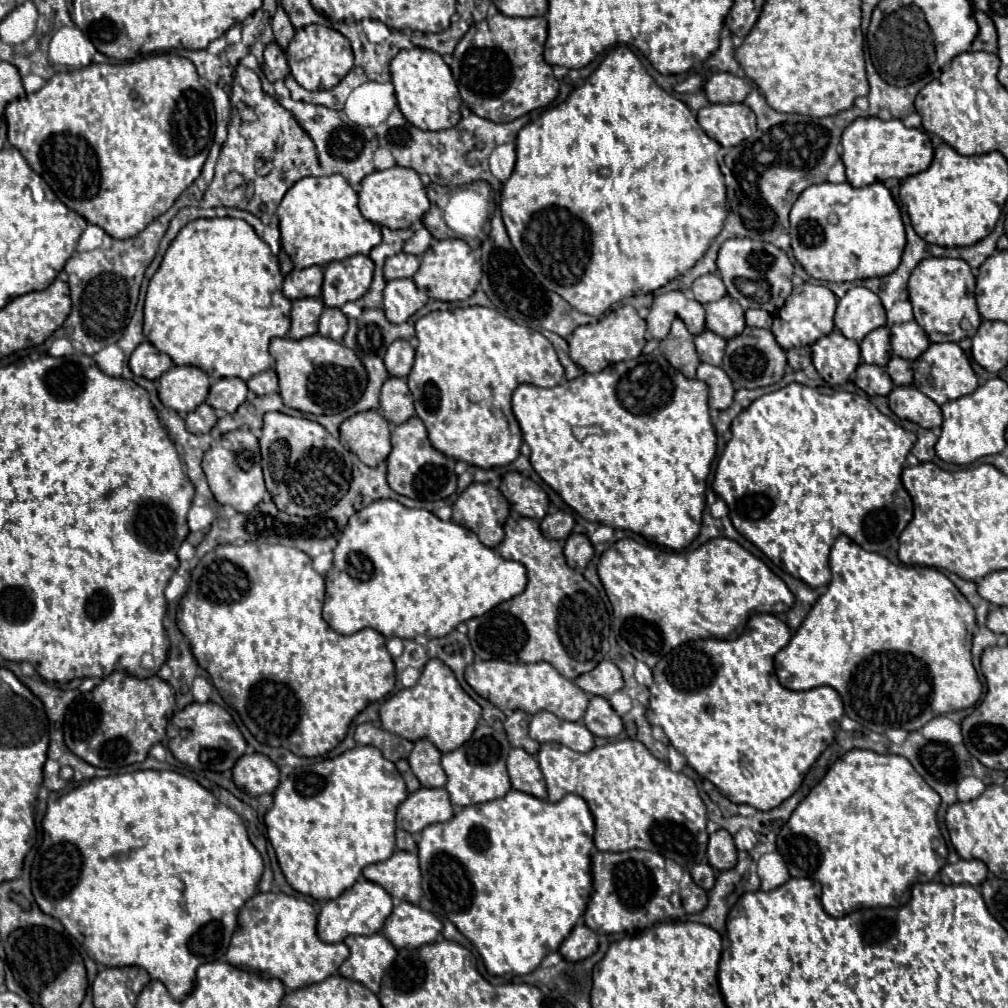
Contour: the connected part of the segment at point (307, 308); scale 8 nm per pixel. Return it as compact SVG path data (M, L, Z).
M303 297L295 299L291 307L291 339L303 339L307 335L317 333L319 315L323 311L323 301L319 297Z

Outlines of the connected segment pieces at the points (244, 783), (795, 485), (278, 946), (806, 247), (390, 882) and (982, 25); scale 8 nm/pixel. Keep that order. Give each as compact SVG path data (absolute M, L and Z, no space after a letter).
M243 755L233 767L233 781L251 797L259 797L263 793L273 793L277 789L279 769L267 755Z
M791 383L783 389L777 389L773 393L767 393L759 399L755 399L745 411L739 413L739 417L731 423L731 433L733 437L727 441L723 455L719 459L717 471L715 471L715 479L713 479L713 489L715 493L727 503L729 511L729 519L733 523L733 527L747 537L755 547L759 547L773 563L781 565L789 575L793 575L795 579L805 581L811 587L819 587L819 585L827 585L831 579L829 573L829 551L831 545L835 543L835 539L839 535L847 535L849 539L855 539L855 543L859 543L865 551L875 551L885 555L887 551L895 551L899 545L899 535L903 531L903 509L905 509L905 525L911 521L913 517L913 503L909 493L905 491L903 483L901 483L901 471L905 465L905 457L911 451L913 443L915 443L915 435L905 431L903 427L895 425L887 415L883 415L875 405L871 405L865 397L859 397L855 393L847 393L847 391L827 391L827 389L811 389L799 383Z
M257 893L251 899L245 901L245 905L239 909L237 915L237 931L231 937L229 949L225 953L225 959L233 967L245 967L255 973L261 973L265 977L275 977L281 979L287 989L299 989L317 981L323 981L331 975L337 973L339 963L347 959L347 945L345 943L323 943L317 937L315 931L315 909L301 897L295 895L285 895L285 893Z
M819 183L807 187L791 209L791 247L795 259L801 263L807 275L831 281L845 283L867 277L883 277L893 273L901 263L901 253L905 247L905 229L897 203L893 201L889 189L883 183L873 183L865 187L851 187L849 183Z
M395 851L387 861L367 865L363 875L365 879L381 885L391 897L399 901L421 901L421 873L415 851Z
M975 11L975 19L977 19L977 25L979 25L979 33L977 33L971 49L995 53L997 51L997 33L995 33L993 21L983 11Z

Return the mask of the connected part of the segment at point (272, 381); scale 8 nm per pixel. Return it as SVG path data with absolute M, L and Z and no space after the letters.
M273 369L263 371L253 375L247 381L247 387L255 393L255 395L267 395L267 393L275 393L277 391L277 373Z

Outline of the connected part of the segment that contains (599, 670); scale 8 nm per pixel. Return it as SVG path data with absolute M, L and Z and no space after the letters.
M605 659L593 671L579 675L573 683L581 687L585 693L599 695L599 697L611 697L615 691L623 687L623 677L621 677L619 667Z

